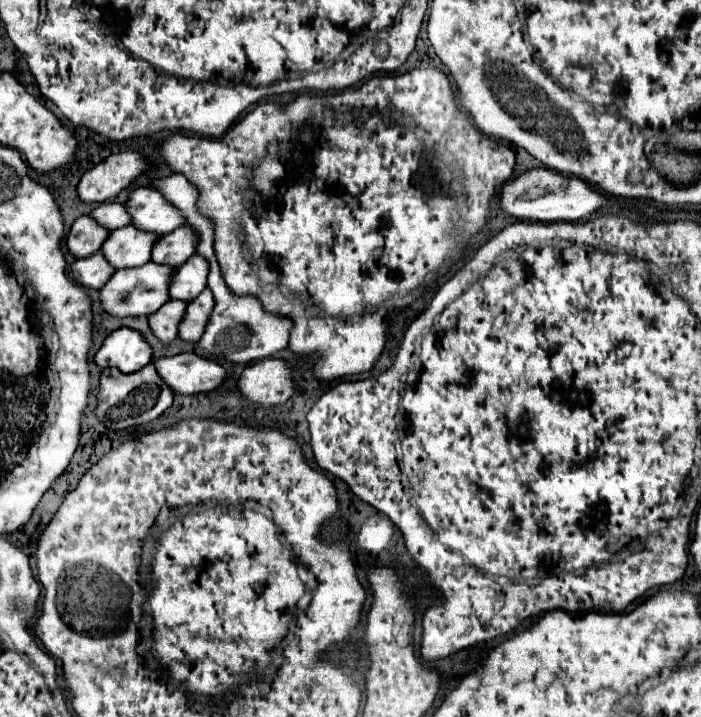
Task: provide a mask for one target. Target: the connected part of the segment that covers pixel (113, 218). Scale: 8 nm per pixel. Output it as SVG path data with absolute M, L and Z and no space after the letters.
M105 202L99 204L91 214L89 214L99 226L107 228L107 230L115 230L115 228L123 228L129 224L129 214L125 212L123 204L117 202Z

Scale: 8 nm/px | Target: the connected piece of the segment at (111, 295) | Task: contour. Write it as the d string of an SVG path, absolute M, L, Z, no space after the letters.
M145 264L141 268L123 268L115 270L115 274L109 278L109 282L99 290L99 302L101 308L117 318L127 318L127 316L149 316L161 308L169 296L169 276L173 274L173 268L161 266L161 264Z

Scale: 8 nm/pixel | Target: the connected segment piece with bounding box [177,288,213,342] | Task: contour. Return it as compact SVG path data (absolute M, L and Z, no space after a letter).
M205 288L195 300L191 300L185 308L185 316L179 324L177 336L185 342L195 342L197 336L205 330L205 320L209 318L209 308L213 308L213 296L209 288Z

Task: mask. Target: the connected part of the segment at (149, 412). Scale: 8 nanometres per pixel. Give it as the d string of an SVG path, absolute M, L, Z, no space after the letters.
M147 364L143 370L133 374L123 374L117 368L107 368L101 370L99 376L95 416L109 430L121 432L159 418L171 406L171 402L173 402L173 392L169 392L169 388L161 384L161 378L157 376L157 372L153 372L151 364Z

